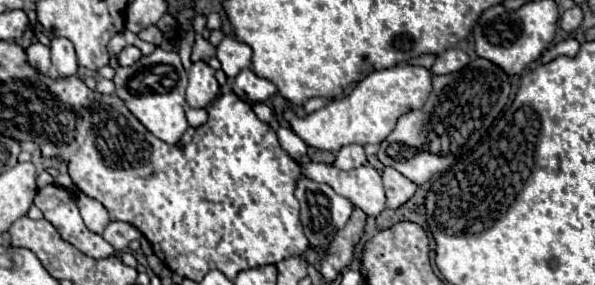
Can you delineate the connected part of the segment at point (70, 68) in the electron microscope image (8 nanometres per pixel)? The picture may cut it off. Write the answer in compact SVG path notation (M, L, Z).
M52 38L52 64L58 76L68 78L74 76L78 70L78 58L74 52L74 44L68 38Z

